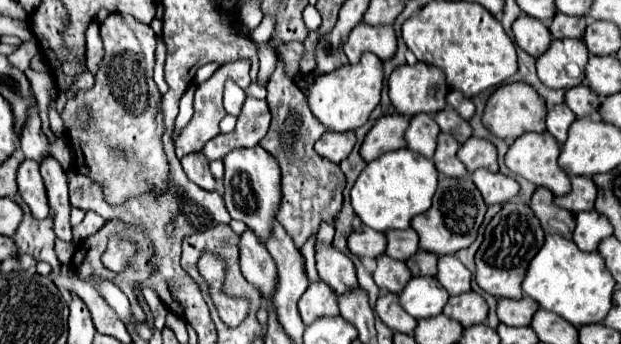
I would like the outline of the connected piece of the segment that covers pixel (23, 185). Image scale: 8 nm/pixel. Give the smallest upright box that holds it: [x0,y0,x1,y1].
[18,161,48,219]

